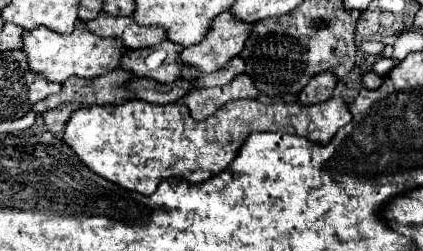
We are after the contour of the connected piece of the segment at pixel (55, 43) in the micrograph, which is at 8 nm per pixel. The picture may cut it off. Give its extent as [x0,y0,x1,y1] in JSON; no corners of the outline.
[23,23,125,83]

